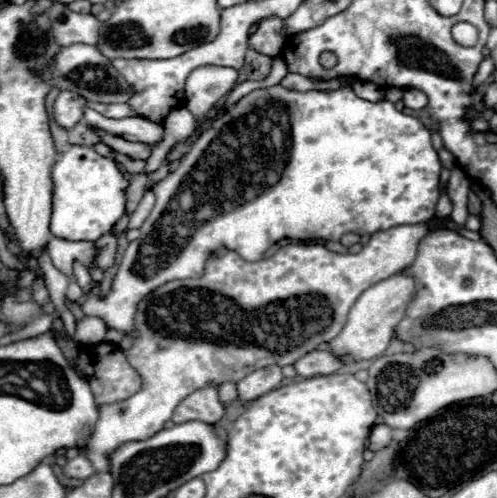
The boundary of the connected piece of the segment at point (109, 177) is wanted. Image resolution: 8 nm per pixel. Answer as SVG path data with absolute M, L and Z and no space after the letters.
M71 146L51 170L53 180L53 216L51 234L63 240L99 240L125 214L127 180L113 160L99 156L93 148Z

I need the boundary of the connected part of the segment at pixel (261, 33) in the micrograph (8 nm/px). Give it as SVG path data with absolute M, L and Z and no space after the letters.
M271 18L271 20L263 20L259 24L259 28L251 34L249 48L257 50L269 58L275 58L281 54L283 42L285 42L283 22L279 18Z

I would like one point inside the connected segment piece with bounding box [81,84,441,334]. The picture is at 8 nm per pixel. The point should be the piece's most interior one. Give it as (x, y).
(312, 165)

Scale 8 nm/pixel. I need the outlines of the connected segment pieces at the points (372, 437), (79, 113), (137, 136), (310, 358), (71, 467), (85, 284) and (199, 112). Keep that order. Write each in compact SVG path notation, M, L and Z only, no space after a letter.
M387 424L373 426L373 430L369 434L369 450L377 452L377 450L385 448L389 444L389 440L391 440L391 434L393 434L393 430L387 428Z
M61 92L55 100L55 120L63 128L73 128L83 118L83 108L87 100L83 96L75 96L75 92Z
M87 108L85 110L85 122L93 128L107 130L109 134L123 136L129 142L143 142L149 146L157 146L165 136L165 128L161 124L151 124L151 120L143 120L141 116L111 120L111 118L105 118L99 112Z
M315 350L315 352L309 352L301 360L295 362L295 370L303 378L327 376L327 374L337 372L343 366L345 366L343 360L335 360L335 356L331 356L331 350L325 350L325 352Z
M77 456L77 458L73 458L73 460L69 460L69 462L65 464L63 472L65 472L67 476L71 476L71 478L81 478L81 480L85 480L85 478L89 478L89 476L95 474L95 468L91 468L91 460Z
M75 262L75 278L77 278L77 282L79 282L79 286L85 290L85 292L89 292L91 288L93 288L93 280L91 280L91 276L89 276L89 272L87 272L87 268L83 266L83 264L79 264L79 262Z
M203 66L195 68L187 78L187 110L195 116L203 116L209 108L213 108L223 96L227 96L237 84L237 70L219 68L219 66Z

